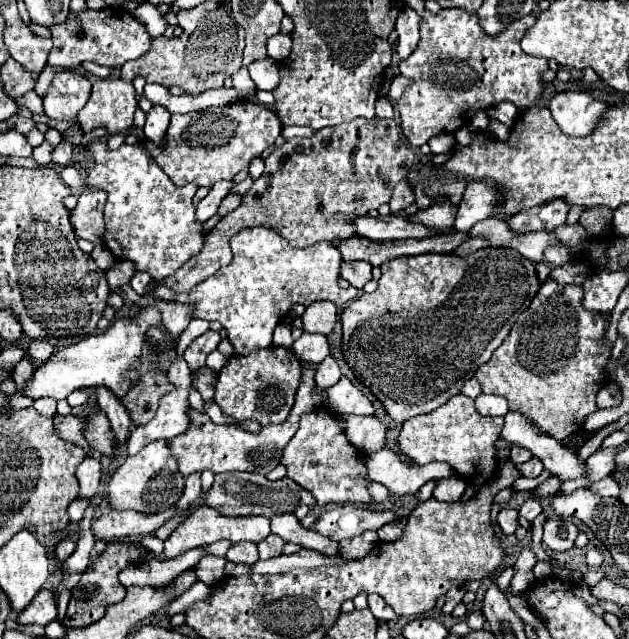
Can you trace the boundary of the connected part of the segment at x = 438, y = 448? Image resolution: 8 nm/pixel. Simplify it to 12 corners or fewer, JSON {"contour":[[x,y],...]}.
{"contour":[[466,395],[408,419],[418,465],[442,461],[470,485],[494,481],[504,419]]}

